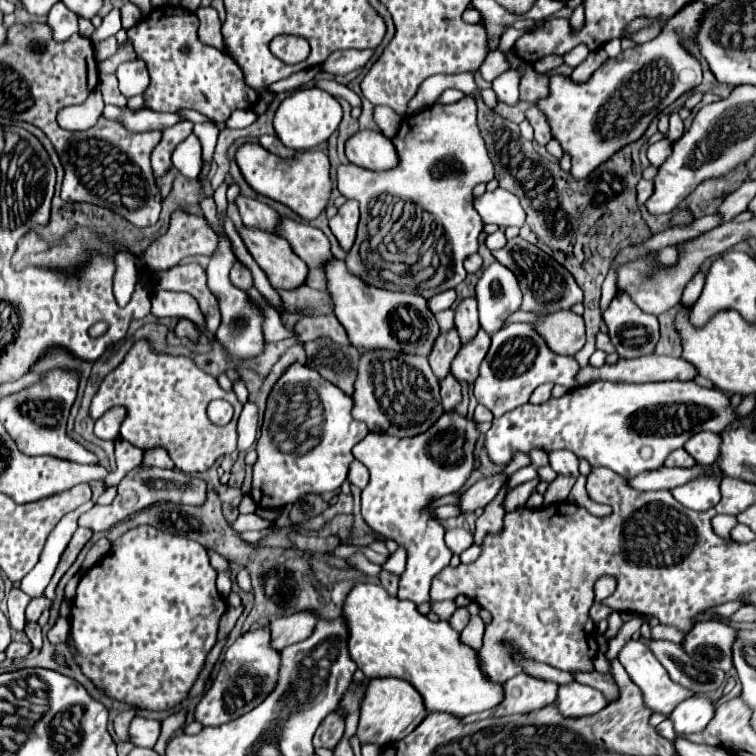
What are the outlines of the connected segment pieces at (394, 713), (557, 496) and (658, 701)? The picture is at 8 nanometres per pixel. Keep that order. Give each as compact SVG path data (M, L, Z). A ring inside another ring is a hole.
M395 677L371 679L371 681L367 681L365 695L359 705L357 737L359 737L361 745L365 745L365 743L379 743L379 745L395 743L395 741L403 739L405 735L409 735L425 719L425 715L427 715L427 709L423 705L423 699L415 691L415 687L411 687L411 683L395 679Z
M557 477L555 481L549 483L549 489L544 493L544 504L551 505L551 503L557 503L557 501L565 501L571 487L573 487L575 479L573 477Z
M629 639L623 649L619 651L617 659L621 661L621 665L625 667L627 675L631 677L631 681L641 689L645 705L649 709L653 709L655 713L663 713L663 715L671 715L671 711L675 709L675 705L679 705L683 699L691 697L693 693L687 691L685 687L679 687L675 681L671 681L671 677L667 675L667 671L663 669L663 665L655 659L655 655L651 653L649 645L641 639Z

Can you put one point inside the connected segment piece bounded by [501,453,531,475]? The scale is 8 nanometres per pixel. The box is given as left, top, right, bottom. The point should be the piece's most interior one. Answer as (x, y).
(520, 460)

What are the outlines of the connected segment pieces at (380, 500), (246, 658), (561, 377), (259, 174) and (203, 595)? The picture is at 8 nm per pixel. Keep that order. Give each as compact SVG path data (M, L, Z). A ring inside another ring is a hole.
M445 411L423 435L399 439L371 431L353 449L355 459L371 473L369 485L361 491L361 515L365 523L407 551L407 569L399 579L399 599L409 599L415 605L429 601L433 577L449 565L453 553L445 545L445 529L429 505L443 495L457 493L467 483L475 469L473 451L479 435L473 419L457 411Z
M269 629L249 631L239 637L231 647L225 649L223 663L219 673L211 685L211 689L203 695L199 705L195 707L195 721L201 725L223 725L233 721L251 709L255 709L275 687L277 683L277 669L279 669L279 653L271 649L271 633Z
M511 323L497 331L491 341L491 349L485 355L475 379L475 397L481 405L493 411L495 417L501 417L507 411L527 403L535 387L539 387L541 383L557 383L565 385L567 389L575 389L575 375L579 373L577 361L573 357L551 353L533 325Z
M245 143L243 147L239 147L235 159L241 167L245 181L257 193L287 205L305 221L319 217L319 213L327 207L331 199L331 161L323 151L303 151L295 153L291 159L283 159L265 151L259 143Z
M139 525L139 527L133 527L133 529L125 531L121 537L117 537L111 543L109 553L99 563L95 563L91 569L87 569L81 575L77 595L75 595L73 605L71 605L71 617L69 617L71 639L73 639L73 647L75 647L73 661L81 667L81 673L87 679L91 679L93 685L99 691L103 691L107 697L111 697L115 701L121 701L121 703L125 703L129 707L135 707L135 709L147 709L147 711L169 711L169 709L173 709L183 699L187 699L195 679L199 677L199 673L205 665L207 653L213 649L213 645L217 641L219 619L227 611L227 601L219 595L219 591L215 587L215 577L217 577L217 571L211 567L207 551L205 551L203 545L199 545L191 539L183 539L183 537L165 533L165 531L157 531L155 527L147 527L147 525Z

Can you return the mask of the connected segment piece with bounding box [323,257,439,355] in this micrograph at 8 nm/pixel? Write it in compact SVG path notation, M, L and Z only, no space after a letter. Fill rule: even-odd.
M331 259L323 267L327 291L335 303L335 315L345 327L351 345L357 349L393 349L403 353L429 355L439 335L439 325L427 301L415 293L395 293L363 283L357 275L347 271L343 259Z

